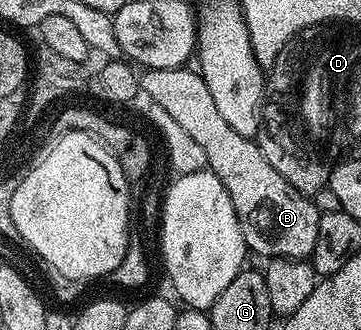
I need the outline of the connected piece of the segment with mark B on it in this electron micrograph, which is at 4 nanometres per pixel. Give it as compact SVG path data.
M192 66L171 69L145 69L140 72L141 91L152 106L163 109L167 117L179 124L179 129L202 147L208 170L223 181L235 205L235 217L241 226L246 248L270 259L309 259L315 249L315 237L319 233L321 212L310 196L299 193L283 173L272 167L263 157L253 139L243 137L223 121L215 101L211 101L211 89Z

